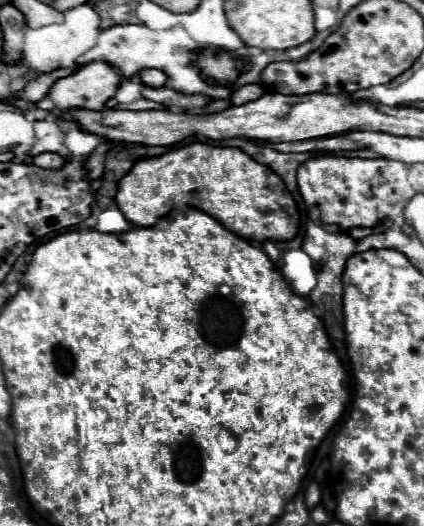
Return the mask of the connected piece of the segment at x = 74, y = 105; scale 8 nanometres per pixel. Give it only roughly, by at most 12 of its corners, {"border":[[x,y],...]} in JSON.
{"border":[[95,61],[59,79],[47,97],[61,119],[103,111],[121,79]]}

